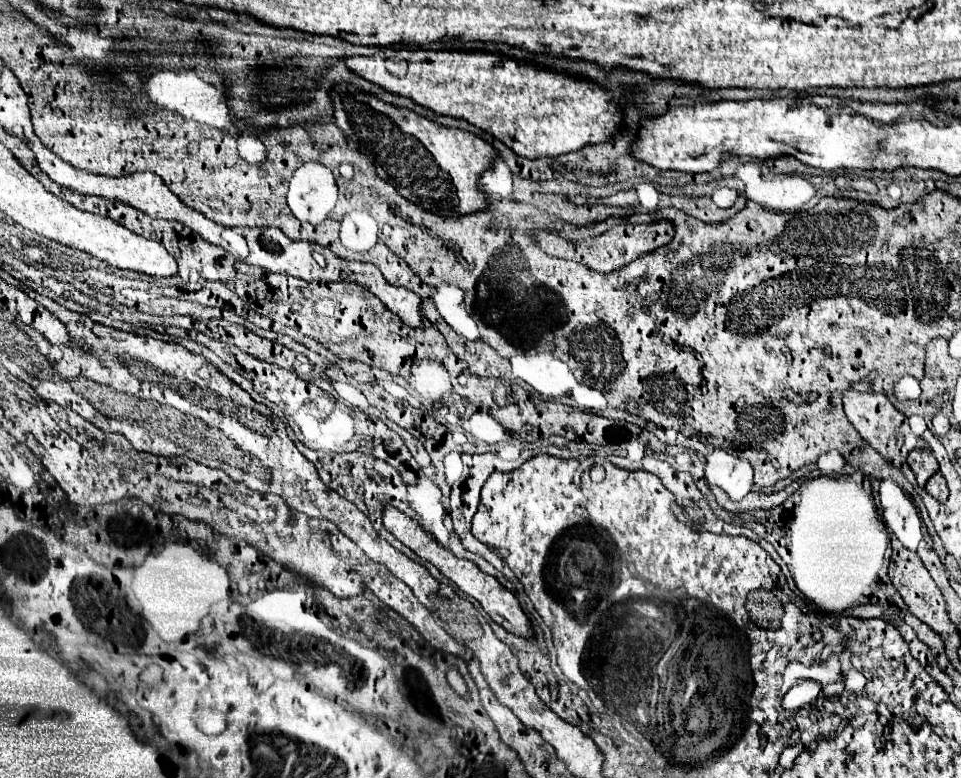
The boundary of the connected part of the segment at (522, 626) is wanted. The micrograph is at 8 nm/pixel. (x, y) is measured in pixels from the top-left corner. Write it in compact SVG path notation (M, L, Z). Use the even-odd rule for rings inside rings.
M388 505L388 509L386 509L384 525L386 525L386 529L388 529L396 539L400 539L406 547L410 547L422 561L432 563L432 565L434 565L446 579L450 579L460 591L464 591L464 593L468 593L470 597L474 597L476 601L480 601L480 605L482 605L484 611L492 617L492 621L504 625L510 633L516 633L516 635L532 635L528 617L526 617L524 611L520 609L518 599L516 599L504 585L500 585L500 581L498 581L496 577L480 571L478 565L474 565L472 561L456 557L452 551L448 551L446 547L442 547L418 521L414 521L414 519L410 519L408 515L400 513L400 511L394 509L392 505Z

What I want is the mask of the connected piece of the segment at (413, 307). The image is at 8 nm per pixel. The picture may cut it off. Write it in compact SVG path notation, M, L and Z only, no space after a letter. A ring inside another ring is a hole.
M384 279L384 305L394 315L398 315L408 327L426 329L424 315L422 315L422 299L416 293L402 287L394 287Z

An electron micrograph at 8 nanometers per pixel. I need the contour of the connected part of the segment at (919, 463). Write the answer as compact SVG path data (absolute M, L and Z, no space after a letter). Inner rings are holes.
M914 449L910 455L908 455L908 465L910 469L914 471L916 475L916 481L920 487L926 485L926 481L938 473L938 461L936 457L932 455L932 451L928 449Z

